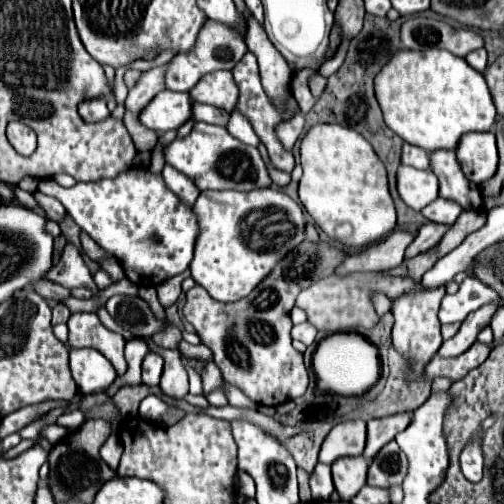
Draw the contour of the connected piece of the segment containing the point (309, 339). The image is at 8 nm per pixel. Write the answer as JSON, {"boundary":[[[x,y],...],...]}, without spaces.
{"boundary":[[[301,323],[301,325],[293,325],[291,329],[291,337],[303,341],[305,345],[311,345],[317,337],[317,329],[311,323]]]}

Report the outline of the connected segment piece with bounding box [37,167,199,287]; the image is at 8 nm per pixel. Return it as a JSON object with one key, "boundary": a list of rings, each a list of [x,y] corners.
{"boundary":[[[127,167],[115,179],[77,183],[71,189],[55,181],[39,181],[37,189],[57,197],[75,223],[119,259],[125,277],[135,285],[155,287],[183,273],[193,259],[195,239],[199,237],[199,221],[193,205],[185,205],[165,185],[163,175],[151,173],[147,167]]]}

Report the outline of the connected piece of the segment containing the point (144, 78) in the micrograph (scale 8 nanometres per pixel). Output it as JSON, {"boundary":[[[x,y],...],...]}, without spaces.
{"boundary":[[[153,67],[149,71],[145,71],[139,79],[139,83],[129,91],[127,101],[125,101],[125,109],[131,111],[135,117],[139,117],[139,113],[147,107],[147,103],[151,103],[151,99],[163,91],[163,67]]]}

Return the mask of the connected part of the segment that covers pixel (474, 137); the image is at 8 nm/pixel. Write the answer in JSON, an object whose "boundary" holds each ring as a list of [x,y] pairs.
{"boundary":[[[491,131],[463,135],[463,139],[459,141],[459,149],[455,149],[455,153],[467,179],[471,179],[477,185],[491,179],[491,175],[495,175],[497,171],[499,155],[495,135]]]}

